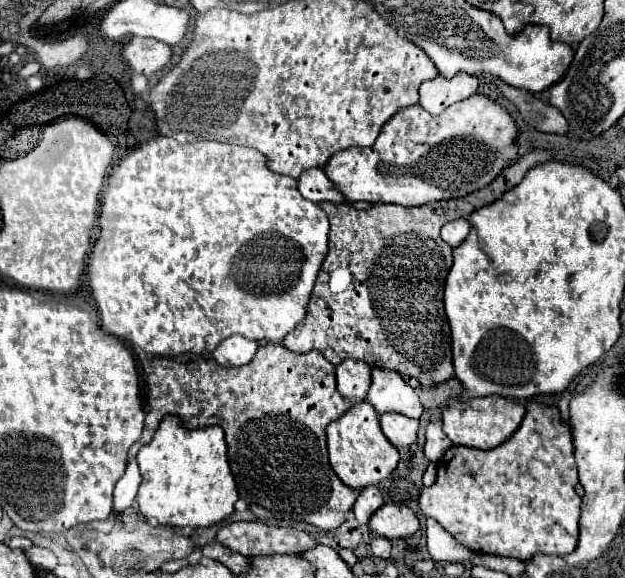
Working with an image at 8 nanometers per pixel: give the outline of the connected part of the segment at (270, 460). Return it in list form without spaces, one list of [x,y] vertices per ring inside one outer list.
[[[263,342],[255,358],[245,366],[221,366],[211,356],[199,356],[191,362],[175,362],[171,358],[153,358],[147,376],[149,398],[145,412],[145,428],[141,438],[129,448],[129,456],[137,456],[139,448],[149,444],[165,414],[181,418],[183,426],[195,430],[203,426],[221,426],[227,442],[227,458],[237,482],[239,498],[243,498],[259,520],[283,518],[307,522],[321,530],[335,530],[345,522],[345,514],[353,508],[359,492],[345,486],[331,470],[327,460],[325,428],[343,416],[353,402],[337,392],[335,366],[321,352],[297,354],[275,342]]]

